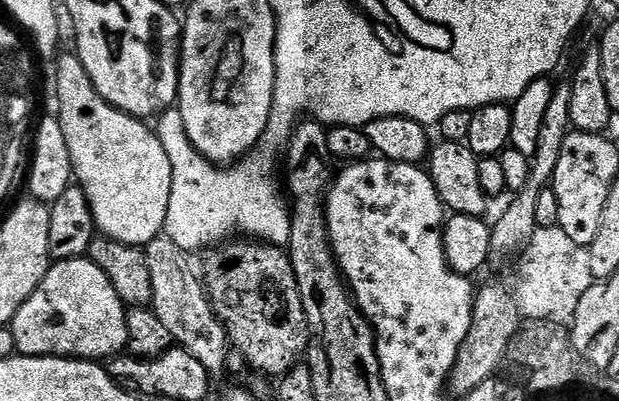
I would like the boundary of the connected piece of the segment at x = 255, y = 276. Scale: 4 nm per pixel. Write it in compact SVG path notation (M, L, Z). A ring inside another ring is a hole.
M227 241L213 248L206 257L206 275L204 271L206 296L210 298L210 304L214 306L214 312L218 315L218 320L222 322L222 328L226 330L226 337L230 340L233 350L237 354L239 351L246 358L248 366L255 367L256 370L263 371L266 375L276 375L275 377L283 377L295 366L301 364L310 346L310 330L308 321L304 317L304 305L300 301L300 289L296 285L296 273L290 264L289 254L283 248L272 247L269 243L261 241Z

